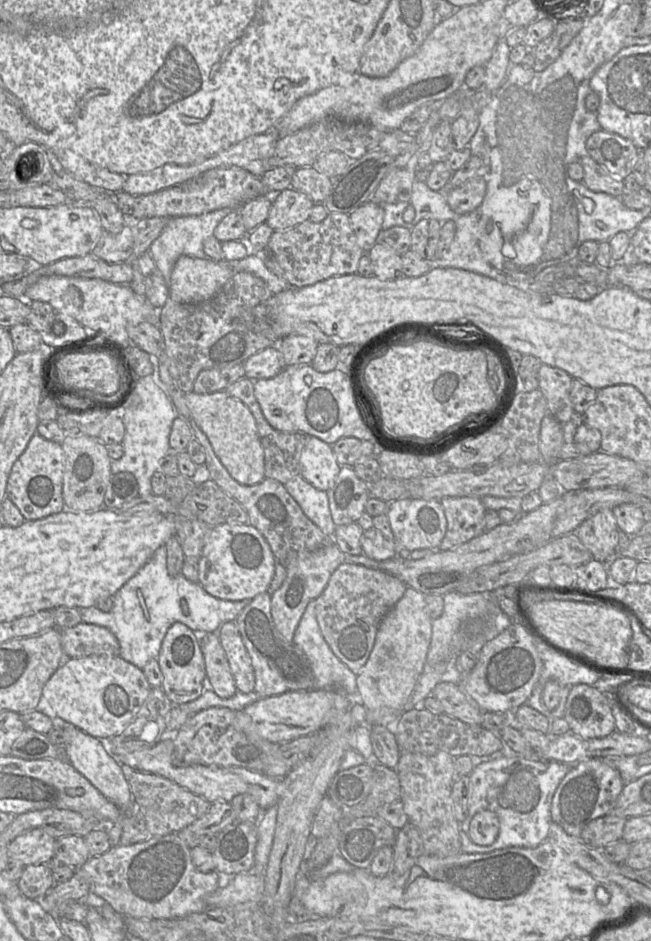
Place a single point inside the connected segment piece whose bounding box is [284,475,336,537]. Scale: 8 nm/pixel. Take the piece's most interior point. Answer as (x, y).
(314, 503)

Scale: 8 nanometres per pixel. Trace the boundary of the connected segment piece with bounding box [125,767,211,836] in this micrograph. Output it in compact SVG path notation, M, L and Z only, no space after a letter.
M125 768L135 807L138 814L144 818L151 836L178 833L203 817L209 810L210 802L167 778Z

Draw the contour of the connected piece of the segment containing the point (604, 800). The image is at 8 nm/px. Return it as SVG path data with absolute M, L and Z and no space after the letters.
M590 758L580 761L573 765L554 793L550 807L552 821L559 824L567 834L580 837L586 824L610 812L624 785L618 770L608 764L603 758Z

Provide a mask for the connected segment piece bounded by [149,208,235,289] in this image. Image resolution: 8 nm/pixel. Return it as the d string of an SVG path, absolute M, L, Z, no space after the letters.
M222 208L197 216L181 216L168 219L160 236L151 244L149 253L153 258L157 270L163 276L169 289L171 273L175 262L180 256L206 258L203 243L213 236L214 230L222 219L233 212L233 208Z

